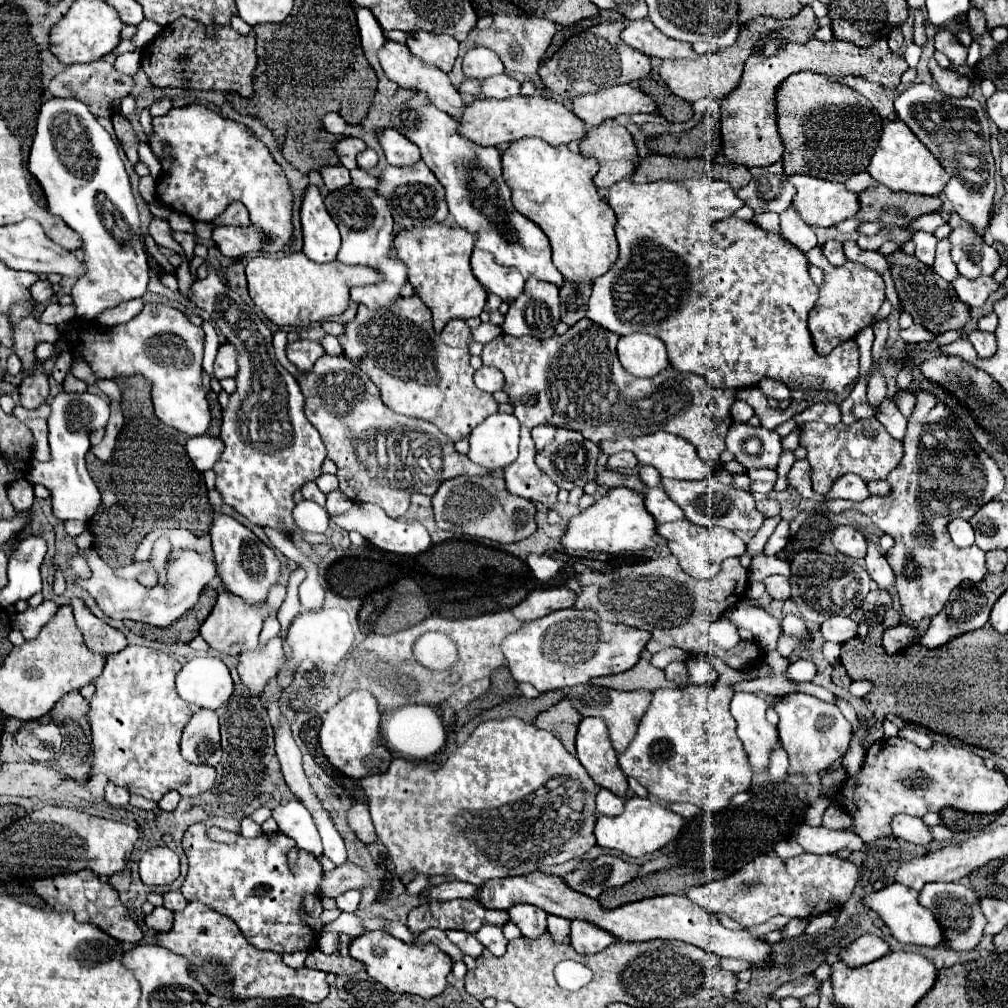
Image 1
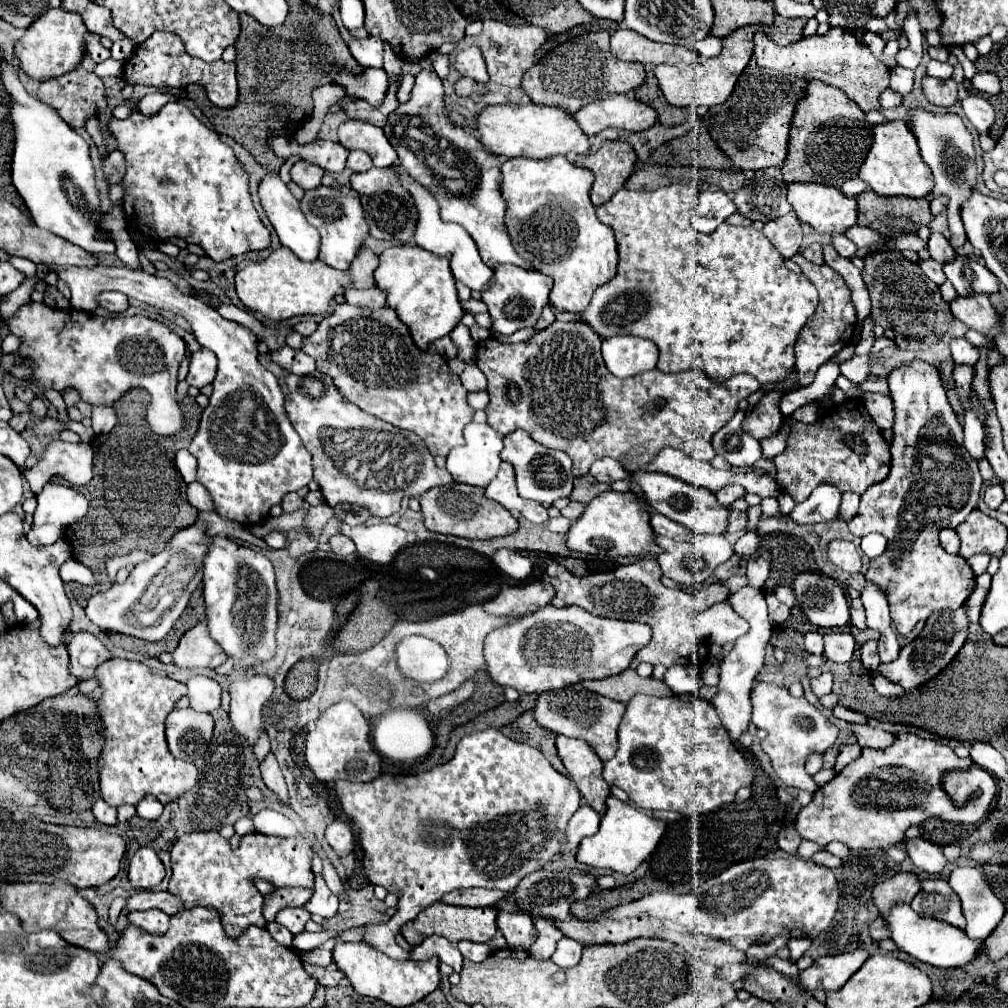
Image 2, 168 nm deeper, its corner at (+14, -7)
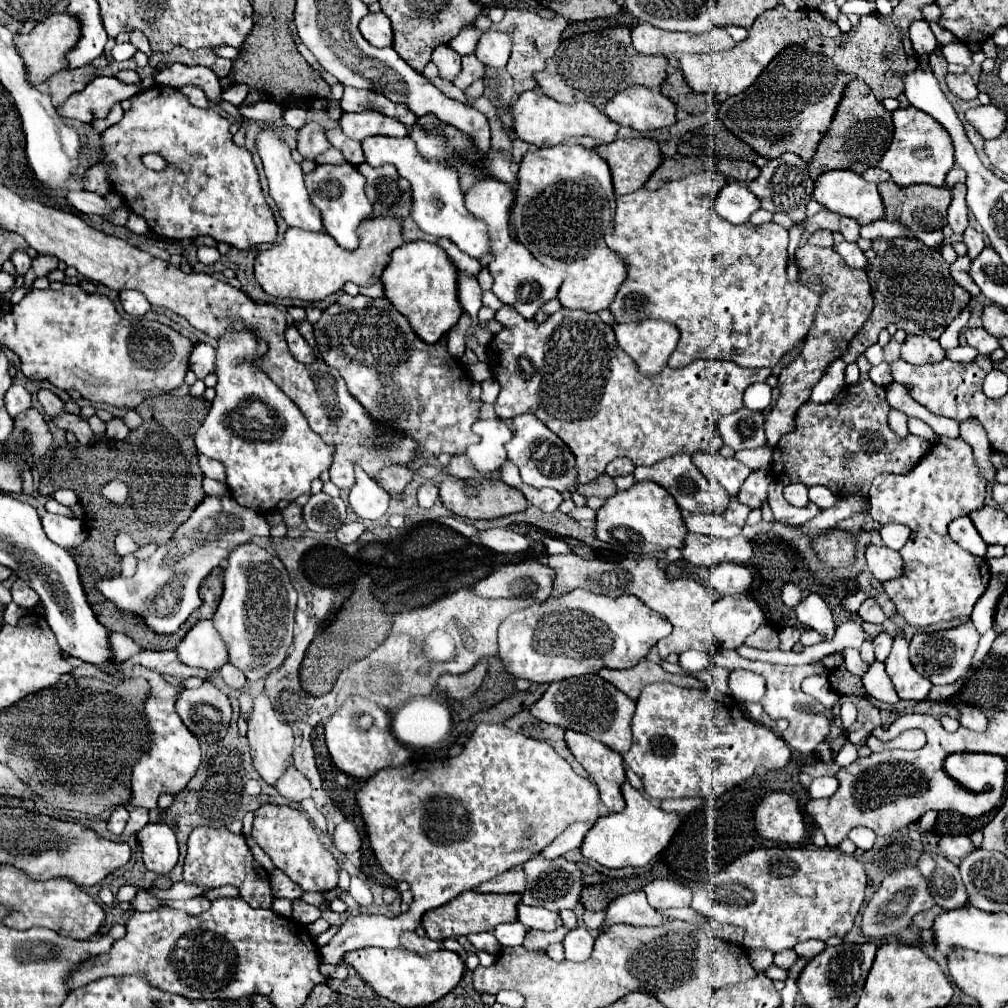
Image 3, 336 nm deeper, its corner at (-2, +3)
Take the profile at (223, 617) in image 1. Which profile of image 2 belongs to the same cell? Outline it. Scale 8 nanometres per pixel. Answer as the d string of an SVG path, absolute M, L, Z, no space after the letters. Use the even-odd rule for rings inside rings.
M200 621L196 627L192 627L182 635L180 645L172 653L172 657L174 663L182 669L196 669L196 667L216 669L228 659L224 655L224 649L208 635L206 621Z

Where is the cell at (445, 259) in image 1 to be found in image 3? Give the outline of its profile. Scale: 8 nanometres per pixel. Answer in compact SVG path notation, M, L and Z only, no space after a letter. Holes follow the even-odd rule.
M412 241L400 245L384 269L380 281L384 285L384 297L394 303L394 307L410 321L412 331L426 343L436 343L442 335L452 329L460 315L462 307L456 293L456 267L450 263L444 249L436 243Z

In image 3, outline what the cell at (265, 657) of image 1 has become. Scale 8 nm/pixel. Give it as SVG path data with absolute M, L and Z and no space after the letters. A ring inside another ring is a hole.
M258 695L254 699L254 713L248 721L248 743L250 743L250 753L254 759L254 769L266 781L268 785L276 785L276 781L286 773L286 769L292 765L292 751L294 751L294 735L292 729L278 721L270 701L266 695Z

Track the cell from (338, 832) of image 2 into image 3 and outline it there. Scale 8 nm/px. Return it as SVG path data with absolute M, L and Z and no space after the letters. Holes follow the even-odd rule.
M344 821L340 825L336 825L336 831L334 831L334 837L332 837L336 849L344 855L348 853L354 853L360 849L360 835L356 831L356 827L350 823L350 821Z

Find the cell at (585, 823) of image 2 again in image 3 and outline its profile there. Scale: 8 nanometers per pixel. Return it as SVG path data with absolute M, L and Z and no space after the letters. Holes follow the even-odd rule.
M574 823L572 827L568 827L560 837L556 837L556 841L552 841L548 845L548 849L536 853L536 857L544 857L544 859L556 859L562 857L566 851L578 849L584 841L584 835L588 833L588 829L592 827L592 823Z

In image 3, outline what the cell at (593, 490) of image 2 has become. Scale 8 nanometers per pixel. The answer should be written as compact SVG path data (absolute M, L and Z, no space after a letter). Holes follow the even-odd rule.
M604 473L604 475L596 477L596 481L590 481L586 485L576 487L576 491L584 497L604 497L604 499L608 499L616 493L616 485L614 485L614 479Z

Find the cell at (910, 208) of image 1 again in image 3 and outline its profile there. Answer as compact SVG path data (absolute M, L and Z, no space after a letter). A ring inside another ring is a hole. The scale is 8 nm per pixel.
M884 181L878 185L878 191L884 199L886 219L904 225L906 229L918 231L938 231L946 225L946 209L950 205L950 189L948 187L932 187L932 185L910 185L900 187L894 181Z

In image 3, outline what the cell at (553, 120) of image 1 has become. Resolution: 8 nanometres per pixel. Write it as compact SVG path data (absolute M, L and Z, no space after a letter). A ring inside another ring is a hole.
M524 91L512 103L512 115L514 115L516 135L522 141L538 145L538 147L552 147L552 145L568 143L572 137L580 137L580 135L588 135L588 137L596 139L598 143L612 143L620 129L620 125L616 125L616 121L606 117L598 107L590 105L588 101L564 105L538 91Z

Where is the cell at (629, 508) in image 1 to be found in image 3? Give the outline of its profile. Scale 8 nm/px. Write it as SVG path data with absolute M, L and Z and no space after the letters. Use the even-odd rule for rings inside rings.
M652 481L634 483L630 489L618 491L610 499L606 499L604 507L598 509L596 523L596 537L600 541L620 543L636 555L652 555L658 551L666 551L668 547L680 549L688 533L674 497L664 487Z

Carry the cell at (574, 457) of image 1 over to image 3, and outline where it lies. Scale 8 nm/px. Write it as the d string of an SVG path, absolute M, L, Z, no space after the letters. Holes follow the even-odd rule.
M532 413L518 415L512 419L504 419L508 429L512 429L512 441L508 441L506 451L508 459L520 469L520 477L526 485L532 487L552 487L556 491L568 491L568 487L576 485L576 459L566 443L554 435L538 417Z

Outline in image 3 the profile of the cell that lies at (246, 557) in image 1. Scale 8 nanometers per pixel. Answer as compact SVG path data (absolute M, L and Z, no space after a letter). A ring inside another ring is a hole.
M244 543L230 553L224 571L224 595L212 621L228 649L228 663L238 667L248 681L258 681L284 663L292 645L294 609L296 591L274 553L254 543Z

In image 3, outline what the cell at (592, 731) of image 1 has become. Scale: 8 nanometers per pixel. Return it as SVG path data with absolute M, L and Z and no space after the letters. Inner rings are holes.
M566 731L564 739L572 755L578 757L578 763L588 771L588 775L598 785L600 799L608 807L608 811L610 813L624 811L626 803L620 787L626 781L626 775L622 757L586 733Z

